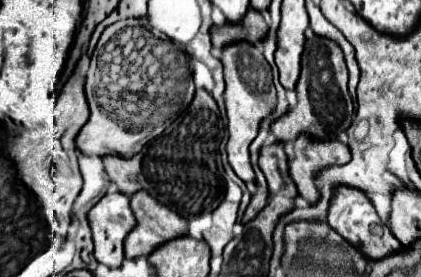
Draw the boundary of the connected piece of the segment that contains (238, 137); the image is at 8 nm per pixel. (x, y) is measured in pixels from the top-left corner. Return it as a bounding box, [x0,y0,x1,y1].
[222,42,276,184]

